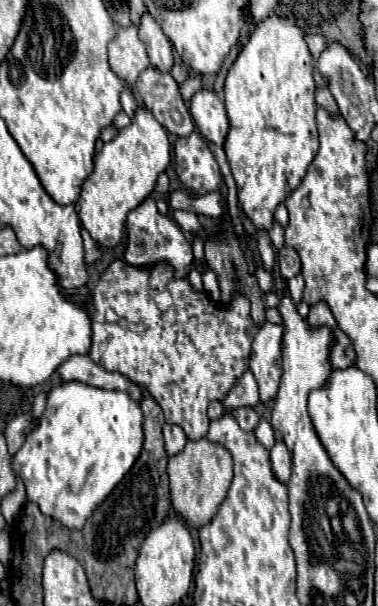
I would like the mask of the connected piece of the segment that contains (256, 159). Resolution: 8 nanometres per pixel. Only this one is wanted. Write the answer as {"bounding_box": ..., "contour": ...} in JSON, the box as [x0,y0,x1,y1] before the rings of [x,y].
{"bounding_box":[224,16,318,230],"contour":[[[288,16],[264,18],[250,40],[244,44],[236,62],[228,70],[224,84],[224,104],[230,118],[230,132],[226,136],[226,156],[232,176],[238,186],[238,204],[242,212],[258,226],[268,230],[274,222],[274,208],[286,200],[286,196],[300,184],[306,168],[318,152],[318,130],[316,130],[316,102],[314,102],[314,66],[312,54],[304,40],[302,30]]]}

